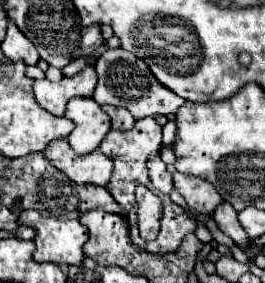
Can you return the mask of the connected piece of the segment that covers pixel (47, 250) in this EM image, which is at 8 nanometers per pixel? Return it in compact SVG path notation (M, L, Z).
M24 210L20 214L20 222L36 230L36 250L32 254L36 262L54 262L68 266L82 264L82 246L88 240L88 228L84 228L84 224L78 220L62 222L56 218L42 218L42 214L36 210Z

